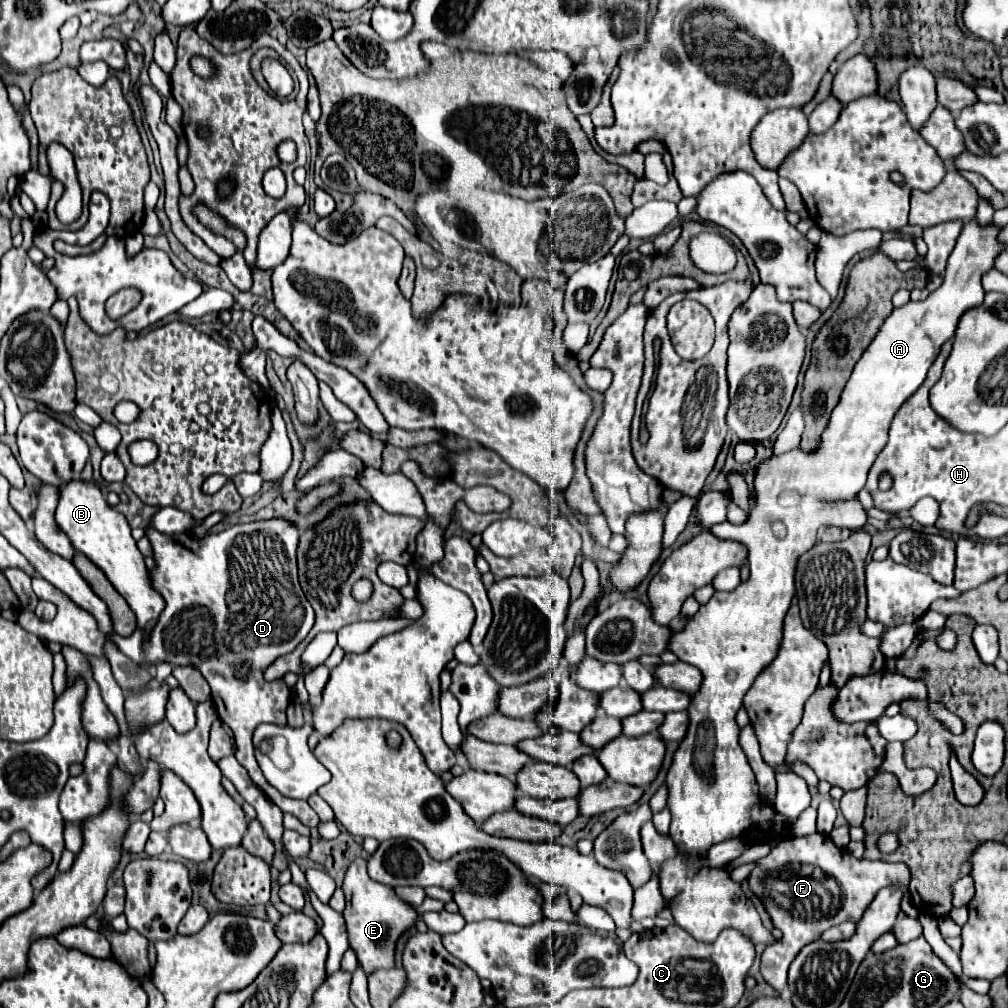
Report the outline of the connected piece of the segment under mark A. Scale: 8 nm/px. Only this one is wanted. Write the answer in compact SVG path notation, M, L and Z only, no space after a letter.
M975 221L963 227L957 245L947 261L945 279L939 289L935 289L921 303L905 303L885 319L879 333L865 349L863 357L857 361L839 403L831 411L829 423L819 437L819 445L813 451L793 449L783 455L771 455L763 459L755 467L755 507L751 515L741 525L731 525L723 521L711 527L711 533L719 539L735 539L749 549L749 567L751 577L743 581L731 593L715 593L705 605L699 607L695 617L687 617L685 629L673 633L669 641L669 651L673 651L681 661L695 665L701 675L701 687L697 693L691 693L689 713L689 729L683 737L681 745L673 753L673 763L667 771L667 787L671 807L671 837L679 849L679 853L705 853L713 843L739 837L749 827L749 807L759 801L759 787L755 775L747 763L745 751L739 745L739 725L735 721L737 711L743 705L745 693L751 689L757 675L777 657L779 645L783 639L783 619L791 605L795 593L795 567L803 553L807 553L815 541L821 527L847 527L851 531L865 527L867 513L857 499L857 493L865 487L867 473L877 459L879 451L887 443L887 431L893 415L899 407L919 389L927 377L929 367L933 365L939 349L945 341L949 341L957 329L957 321L963 311L977 307L983 303L983 287L981 275L993 267L995 257L1005 249L997 241L999 229L993 225L979 227Z

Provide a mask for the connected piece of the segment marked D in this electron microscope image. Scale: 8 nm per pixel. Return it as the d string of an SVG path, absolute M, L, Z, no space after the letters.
M269 519L233 525L215 535L207 533L203 539L189 535L183 539L183 535L179 535L179 543L175 535L165 535L153 527L149 527L145 535L151 541L157 561L157 569L151 577L167 603L149 641L143 641L143 633L139 631L131 637L121 637L114 632L104 635L91 613L81 607L75 609L65 593L43 577L33 579L33 591L39 599L57 605L55 621L39 621L33 613L21 613L17 621L27 631L47 637L47 641L75 647L85 655L105 657L105 643L110 640L123 655L139 665L149 667L159 661L195 665L209 681L217 715L235 735L235 757L247 769L255 785L281 811L295 815L307 827L317 827L319 817L307 801L291 801L277 793L277 789L271 789L263 773L259 773L251 743L253 731L261 721L287 725L285 709L291 701L291 689L277 679L267 683L263 673L277 657L295 649L315 623L313 607L305 599L297 579L297 529L283 519Z

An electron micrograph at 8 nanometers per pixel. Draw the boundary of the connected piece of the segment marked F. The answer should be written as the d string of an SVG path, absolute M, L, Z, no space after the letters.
M811 833L799 839L785 839L769 851L769 855L755 861L753 871L747 877L749 889L767 909L773 927L781 931L781 939L761 953L761 975L779 995L787 989L787 969L799 949L821 937L833 925L841 921L859 921L863 911L875 899L877 889L898 885L904 890L901 910L911 918L918 918L919 911L909 891L911 873L905 863L863 861L855 859L847 849L835 847L829 835Z

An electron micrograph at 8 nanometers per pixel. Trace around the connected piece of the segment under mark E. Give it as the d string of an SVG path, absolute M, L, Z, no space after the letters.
M355 859L351 867L347 869L347 875L343 881L343 891L347 895L347 907L343 911L343 917L347 921L349 943L357 951L357 959L361 967L367 973L371 973L375 969L391 969L393 955L395 955L395 943L399 935L409 925L413 925L419 919L419 915L415 913L413 907L399 901L391 887L385 887L383 883L373 881L367 875L365 865L367 863L363 859Z

